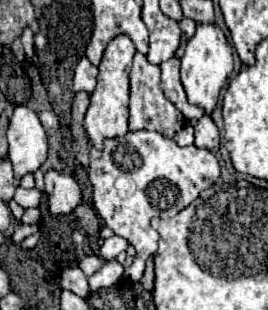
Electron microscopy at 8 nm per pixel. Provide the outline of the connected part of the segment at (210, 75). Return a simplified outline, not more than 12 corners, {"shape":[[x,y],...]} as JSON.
{"shape":[[198,25],[180,59],[188,101],[212,115],[232,73],[232,47]]}

